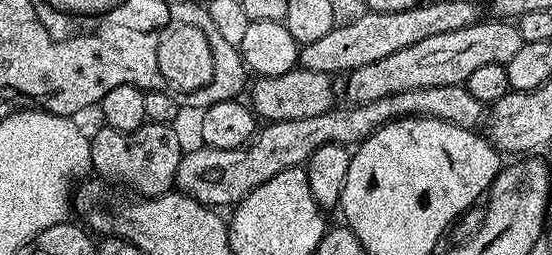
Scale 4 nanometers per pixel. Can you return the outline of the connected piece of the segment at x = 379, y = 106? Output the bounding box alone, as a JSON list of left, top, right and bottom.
[175,84,485,208]

